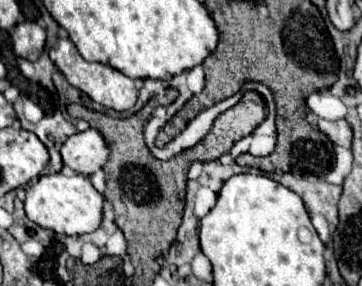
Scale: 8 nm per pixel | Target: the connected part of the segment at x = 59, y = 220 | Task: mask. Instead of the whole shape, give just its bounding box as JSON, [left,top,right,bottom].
[23,173,103,235]

